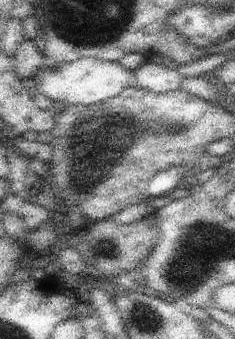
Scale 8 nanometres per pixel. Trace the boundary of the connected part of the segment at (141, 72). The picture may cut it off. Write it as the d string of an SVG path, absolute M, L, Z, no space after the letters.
M145 61L132 71L136 77L137 85L149 89L154 93L170 93L180 89L184 76L176 68L171 69L164 65L158 65Z

